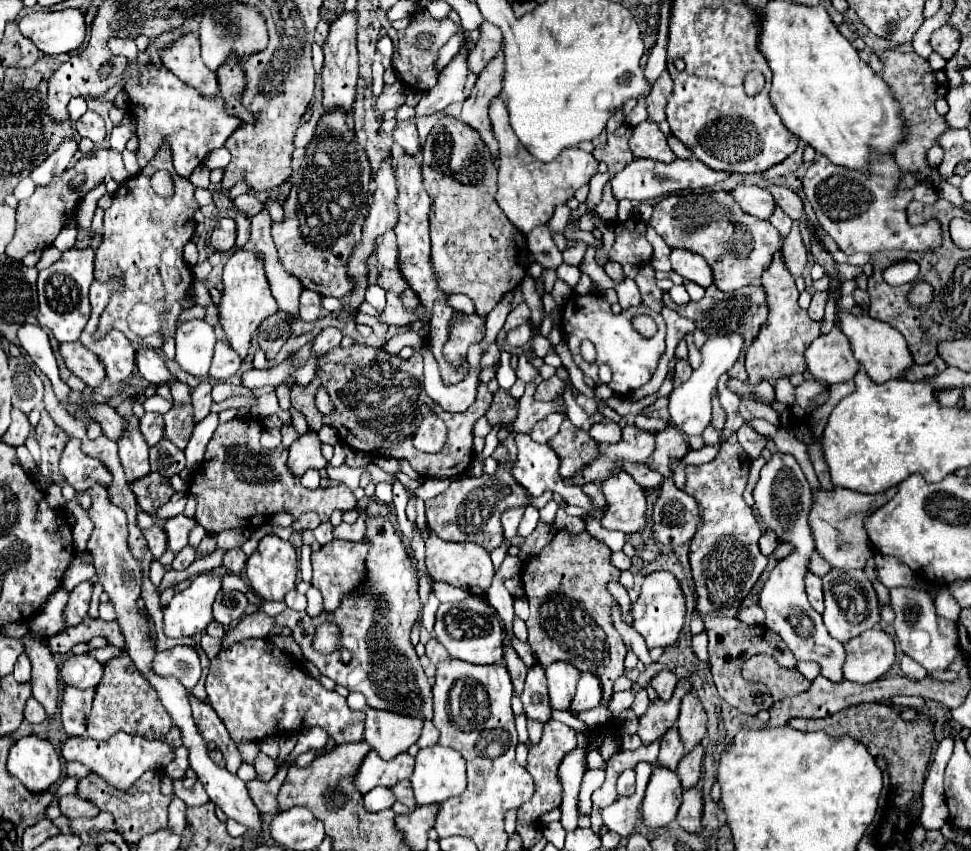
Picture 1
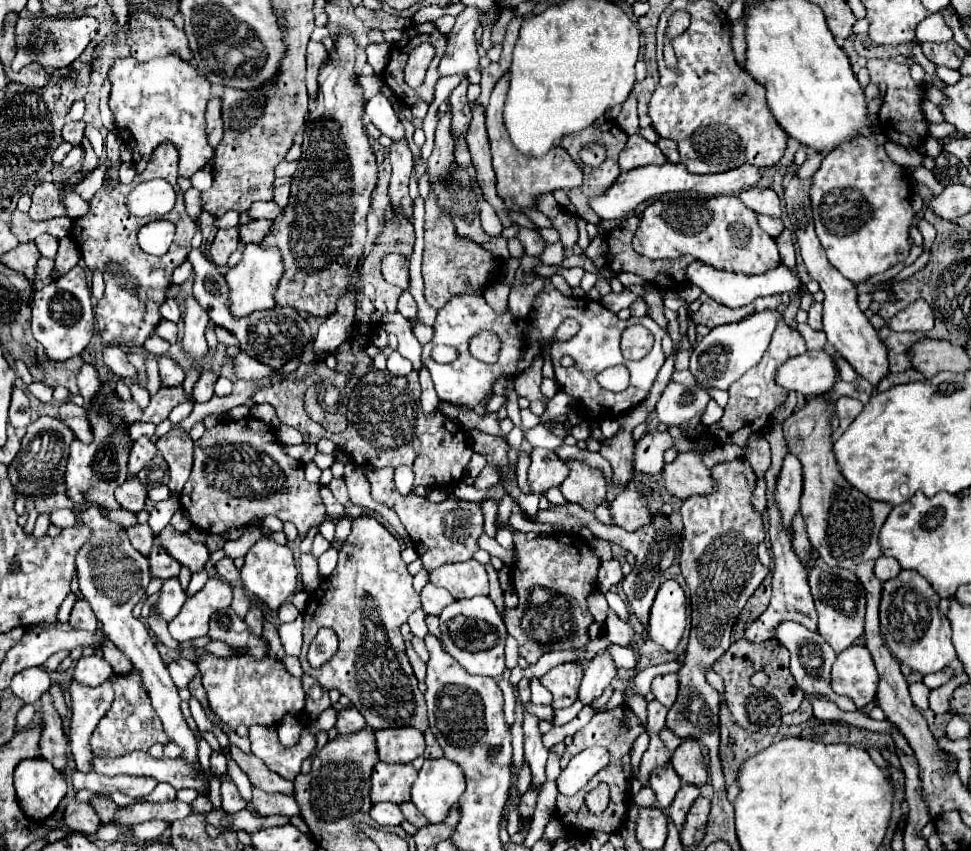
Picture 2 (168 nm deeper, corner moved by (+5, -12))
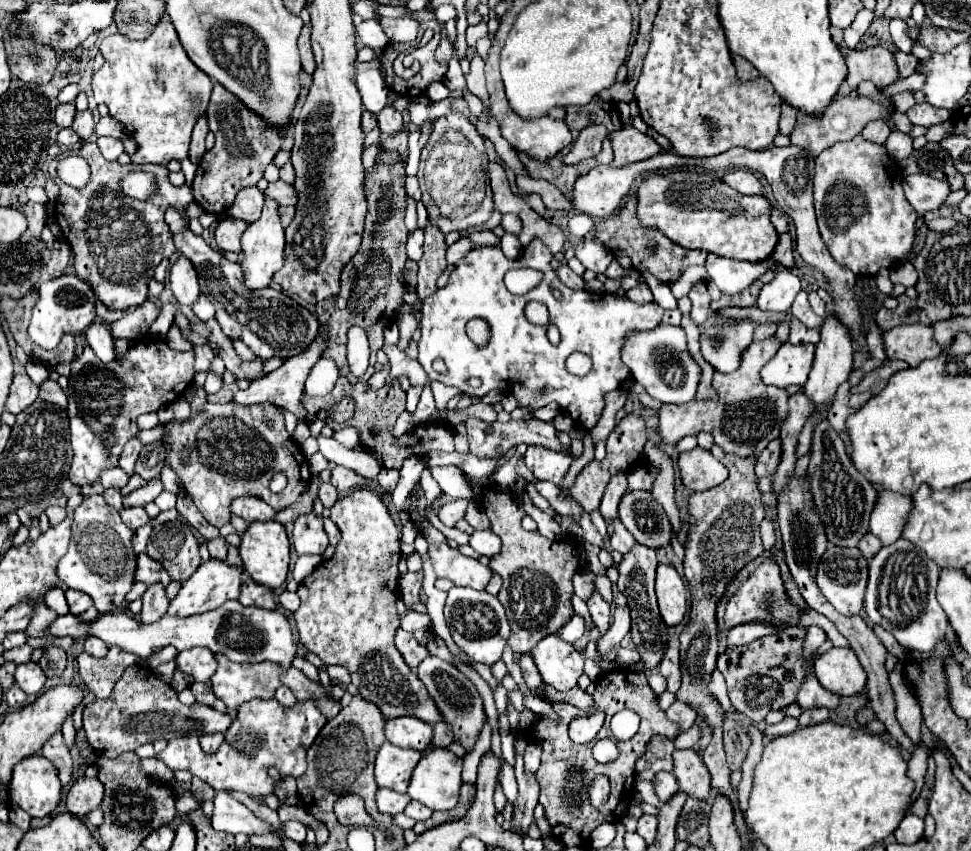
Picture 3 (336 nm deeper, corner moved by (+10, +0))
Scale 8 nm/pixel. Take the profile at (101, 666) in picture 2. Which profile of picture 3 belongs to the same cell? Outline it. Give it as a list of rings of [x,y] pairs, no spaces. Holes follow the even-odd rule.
[[[88,636],[86,644],[84,644],[84,650],[96,658],[102,658],[106,652],[108,652],[108,646],[104,646],[104,642],[100,642],[100,638],[92,638]]]

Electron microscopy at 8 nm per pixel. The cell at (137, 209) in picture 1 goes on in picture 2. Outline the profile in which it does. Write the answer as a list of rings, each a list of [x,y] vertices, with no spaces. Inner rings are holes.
[[[163,142],[157,146],[153,158],[149,160],[149,166],[143,174],[137,174],[135,180],[127,186],[119,186],[115,190],[101,188],[93,200],[89,202],[91,212],[83,218],[77,218],[71,230],[71,238],[81,250],[81,258],[85,264],[95,270],[101,268],[105,276],[105,294],[95,306],[95,318],[97,326],[101,324],[101,338],[109,346],[143,346],[143,342],[153,334],[153,330],[161,322],[159,308],[167,300],[167,290],[171,288],[171,274],[173,270],[187,258],[191,250],[191,238],[195,234],[195,222],[185,212],[185,200],[183,192],[177,184],[177,150],[171,142]],[[153,178],[163,178],[169,184],[173,184],[173,190],[177,192],[177,204],[175,208],[159,218],[137,218],[127,208],[127,198],[131,190]],[[151,220],[169,220],[175,224],[175,240],[171,248],[163,256],[151,256],[145,254],[137,246],[137,230],[145,226]]]

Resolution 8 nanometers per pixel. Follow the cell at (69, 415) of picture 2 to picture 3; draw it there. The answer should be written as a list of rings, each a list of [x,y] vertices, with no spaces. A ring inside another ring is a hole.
[[[44,380],[44,382],[40,384],[40,398],[46,400],[46,402],[56,404],[56,406],[60,406],[60,408],[66,408],[66,404],[68,404],[64,390],[62,390],[54,380]]]

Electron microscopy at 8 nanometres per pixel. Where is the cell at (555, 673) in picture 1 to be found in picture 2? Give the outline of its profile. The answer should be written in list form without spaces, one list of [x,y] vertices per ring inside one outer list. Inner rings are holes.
[[[565,662],[551,668],[539,682],[553,694],[553,708],[561,710],[577,700],[577,688],[583,678],[583,666],[577,662]]]

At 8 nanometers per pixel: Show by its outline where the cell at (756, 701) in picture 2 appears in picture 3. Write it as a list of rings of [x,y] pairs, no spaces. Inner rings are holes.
[[[786,628],[776,634],[756,638],[754,642],[748,642],[744,646],[730,648],[718,658],[718,670],[726,678],[730,702],[740,714],[750,718],[752,722],[762,722],[770,710],[782,710],[796,702],[796,694],[804,678],[808,676],[808,668],[802,660],[804,634],[804,628]]]

